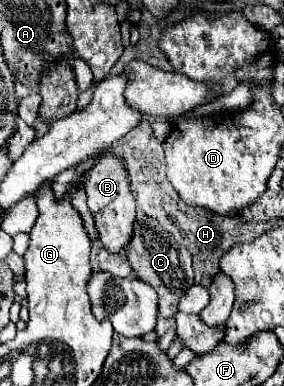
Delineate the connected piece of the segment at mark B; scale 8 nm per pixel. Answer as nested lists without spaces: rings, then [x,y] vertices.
[[[103,154],[103,158],[99,158],[99,162],[91,168],[91,174],[87,174],[85,178],[85,192],[87,206],[95,218],[103,248],[111,254],[123,254],[131,242],[133,230],[133,192],[129,186],[129,174],[125,164],[111,154]]]

